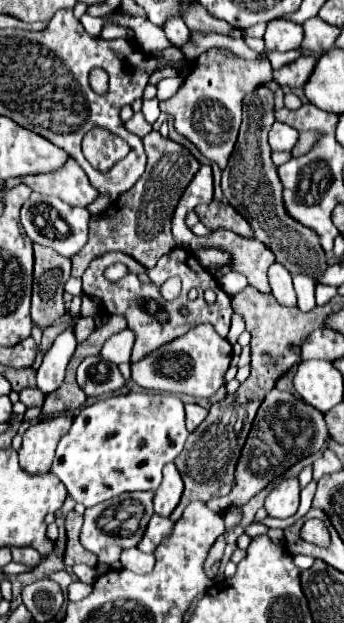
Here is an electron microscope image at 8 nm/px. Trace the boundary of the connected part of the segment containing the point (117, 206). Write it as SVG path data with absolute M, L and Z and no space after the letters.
M156 130L146 134L142 142L148 156L146 172L134 184L134 188L130 188L130 192L124 192L102 214L90 218L90 240L82 252L72 256L72 276L82 276L94 258L106 252L116 252L116 248L138 260L142 266L154 268L158 258L176 246L170 232L172 214L182 192L198 172L200 162L184 146L172 142L170 138L162 138Z

